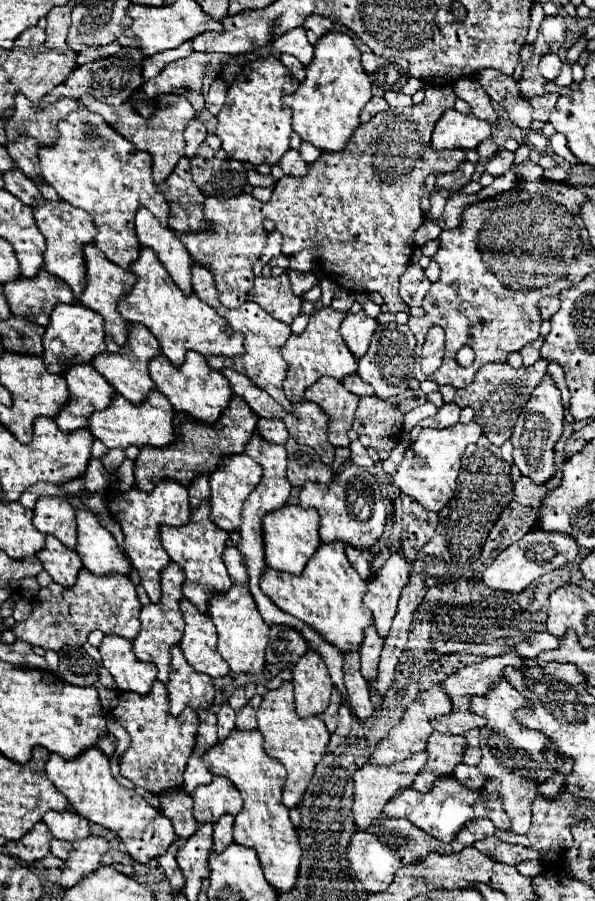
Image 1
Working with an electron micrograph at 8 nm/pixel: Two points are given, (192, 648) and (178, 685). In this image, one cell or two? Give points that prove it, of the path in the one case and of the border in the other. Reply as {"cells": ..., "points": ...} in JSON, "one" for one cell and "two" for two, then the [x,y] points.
{"cells":"two","points":[[179,644],[186,661],[196,671],[205,673],[213,677],[213,679]]}

